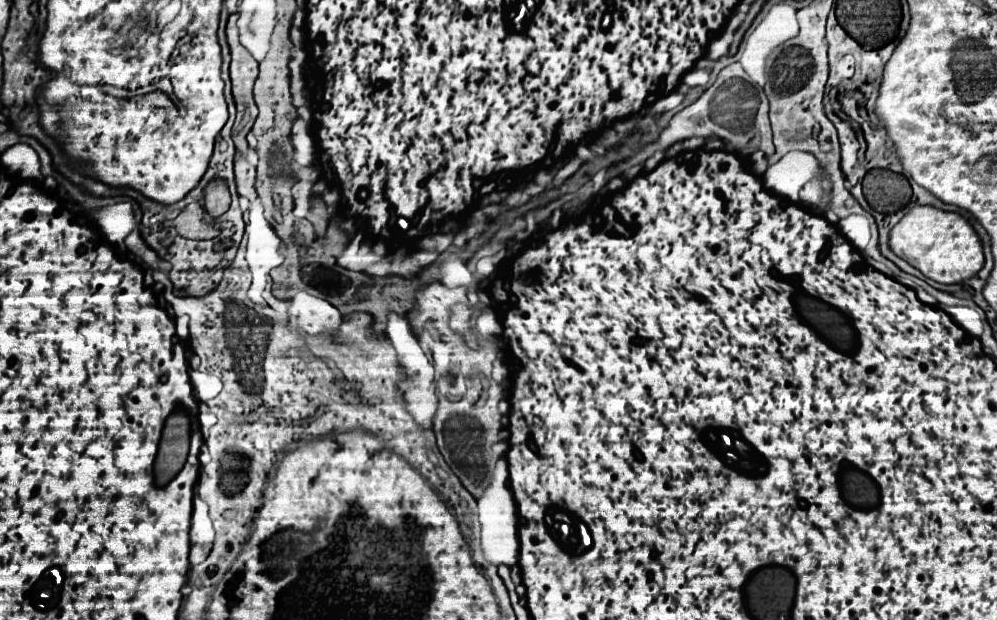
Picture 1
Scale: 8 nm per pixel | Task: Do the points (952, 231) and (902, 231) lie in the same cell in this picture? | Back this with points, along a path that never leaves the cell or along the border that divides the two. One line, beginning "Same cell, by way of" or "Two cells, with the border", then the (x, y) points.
Same cell, by way of (927, 231)

